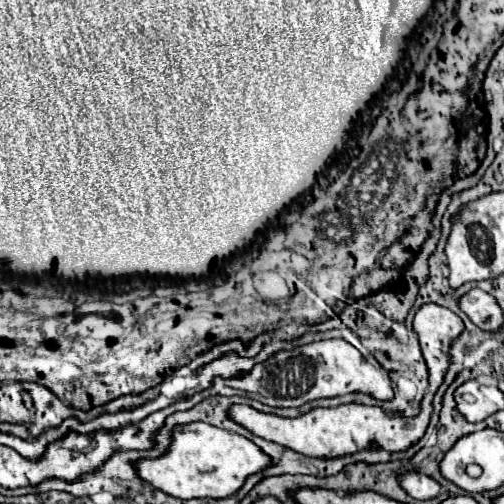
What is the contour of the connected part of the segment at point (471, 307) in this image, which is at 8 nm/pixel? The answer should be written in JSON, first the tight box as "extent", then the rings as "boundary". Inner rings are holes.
{"extent":[457,288,503,332],"boundary":[[[471,288],[465,296],[461,296],[457,300],[457,304],[469,316],[469,320],[475,326],[479,326],[481,330],[495,332],[503,324],[503,312],[497,306],[495,298],[489,296],[489,294],[485,294],[479,288]]]}

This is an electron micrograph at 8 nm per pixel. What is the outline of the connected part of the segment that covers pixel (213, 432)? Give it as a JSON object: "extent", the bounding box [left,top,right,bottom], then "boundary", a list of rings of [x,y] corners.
{"extent":[133,422,269,500],"boundary":[[[205,422],[177,424],[173,428],[173,440],[163,456],[139,458],[133,462],[141,480],[181,500],[227,498],[243,486],[249,474],[255,474],[269,464],[269,456],[263,454],[251,440]]]}

